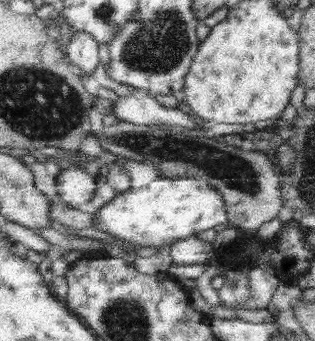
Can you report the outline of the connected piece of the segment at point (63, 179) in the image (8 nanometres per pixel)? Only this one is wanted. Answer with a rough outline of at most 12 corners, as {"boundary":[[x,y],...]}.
{"boundary":[[82,167],[63,169],[55,189],[73,207],[90,202],[98,189]]}

